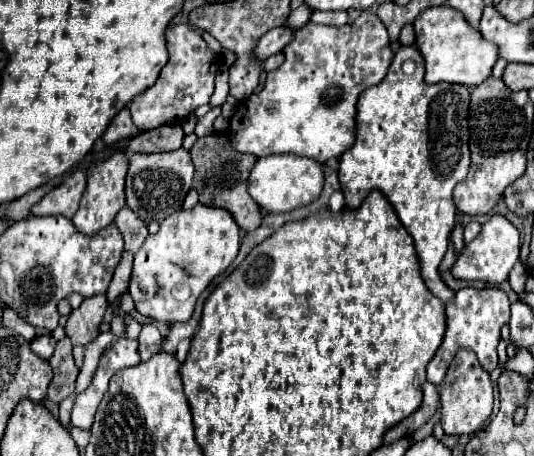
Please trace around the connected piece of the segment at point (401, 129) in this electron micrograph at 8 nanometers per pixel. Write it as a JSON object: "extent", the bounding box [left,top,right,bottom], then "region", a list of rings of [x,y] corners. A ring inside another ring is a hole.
{"extent":[339,46,471,304],"region":[[[401,46],[383,82],[361,92],[359,102],[357,102],[357,140],[339,160],[339,182],[345,194],[345,204],[349,208],[357,208],[365,200],[369,190],[373,188],[381,190],[387,196],[403,228],[413,238],[415,252],[421,262],[421,274],[423,274],[427,288],[447,304],[447,300],[451,300],[455,292],[441,280],[439,264],[447,252],[449,236],[455,226],[457,208],[455,208],[451,192],[457,182],[465,180],[469,172],[469,164],[471,164],[469,120],[467,120],[471,88],[463,84],[449,84],[449,82],[427,84],[423,80],[423,74],[425,74],[425,60],[421,52],[415,46]],[[407,58],[413,58],[417,62],[413,76],[405,76],[401,72],[401,64]]]}

